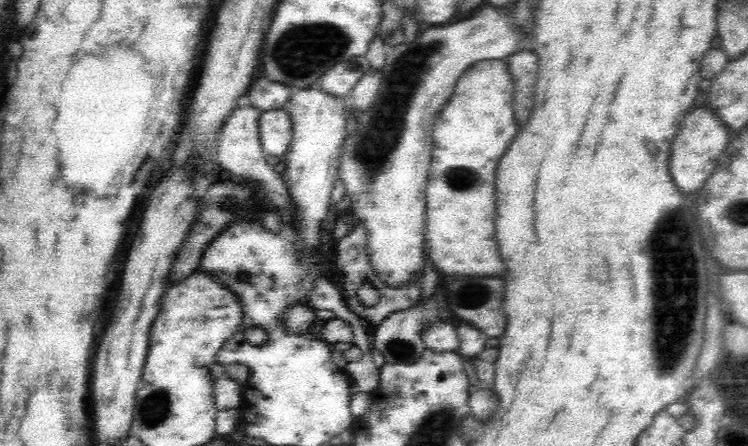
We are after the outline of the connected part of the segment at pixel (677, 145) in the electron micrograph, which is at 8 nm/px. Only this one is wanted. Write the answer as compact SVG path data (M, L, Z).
M696 106L680 126L680 132L672 140L672 152L670 152L670 176L674 180L674 186L680 192L694 192L704 190L708 178L716 172L718 156L724 154L728 142L732 138L730 126L722 122L716 114L712 114L706 106Z

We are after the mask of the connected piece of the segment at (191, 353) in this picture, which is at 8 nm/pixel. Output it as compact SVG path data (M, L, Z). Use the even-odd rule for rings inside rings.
M194 272L194 274L190 274L186 280L182 280L182 282L176 282L176 284L172 284L172 286L168 286L168 290L166 290L166 294L164 294L164 300L162 300L162 304L160 304L160 314L156 316L156 320L154 320L154 326L152 326L152 338L150 338L150 342L152 342L152 346L150 346L150 350L148 350L148 358L146 358L146 366L144 366L144 374L142 374L142 384L144 386L156 386L156 390L176 390L178 386L180 386L180 382L182 382L182 378L188 374L188 372L192 372L192 370L196 370L196 368L208 368L208 372L210 372L210 366L212 364L220 364L220 362L216 362L216 354L222 350L222 346L224 346L224 342L228 342L226 338L232 338L238 330L240 330L240 326L244 324L244 308L242 308L242 302L240 302L240 298L226 286L226 284L218 284L216 282L218 278L216 276L208 276L208 272Z

